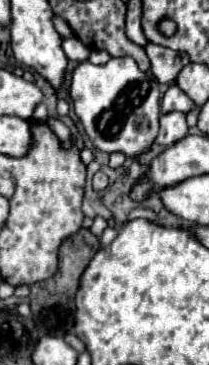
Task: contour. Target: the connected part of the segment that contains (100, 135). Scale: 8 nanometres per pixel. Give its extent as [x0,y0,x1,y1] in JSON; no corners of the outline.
[70,58,160,156]

